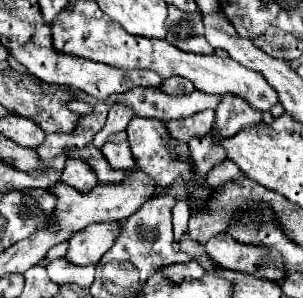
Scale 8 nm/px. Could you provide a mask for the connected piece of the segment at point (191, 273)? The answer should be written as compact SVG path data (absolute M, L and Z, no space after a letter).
M192 259L190 263L170 265L170 267L166 267L166 271L168 271L168 273L182 273L182 271L184 271L184 277L192 277L192 279L200 279L200 277L206 273L206 269L204 269L196 259Z

